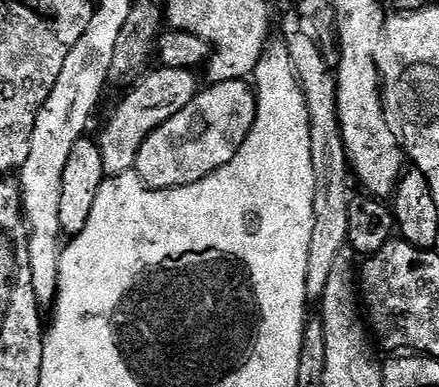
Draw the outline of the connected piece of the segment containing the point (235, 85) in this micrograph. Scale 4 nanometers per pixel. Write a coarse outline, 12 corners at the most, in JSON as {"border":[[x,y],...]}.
{"border":[[203,88],[134,164],[146,188],[184,187],[236,159],[258,98]]}

